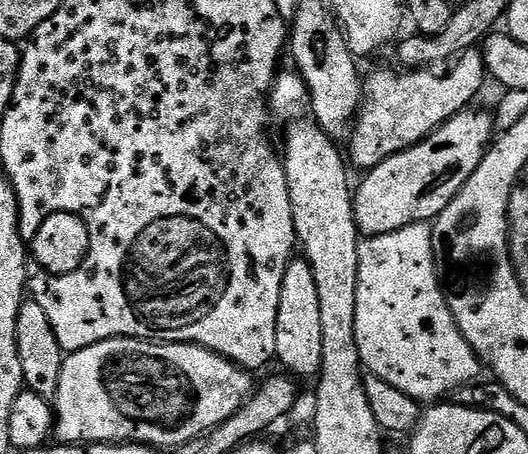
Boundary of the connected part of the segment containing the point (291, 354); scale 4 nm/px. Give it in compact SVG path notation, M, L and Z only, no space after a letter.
M300 256L293 257L286 268L286 276L282 276L282 296L278 296L275 361L281 362L285 366L283 369L297 379L315 379L320 373L322 315L318 308L318 288L314 284L314 272L310 264Z

